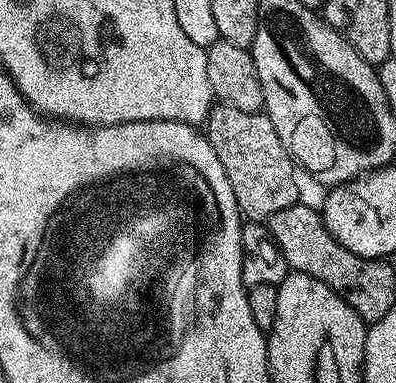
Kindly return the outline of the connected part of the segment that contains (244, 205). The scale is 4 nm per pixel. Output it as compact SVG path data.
M227 103L213 104L204 124L204 134L224 165L245 220L267 222L280 209L290 208L299 200L296 164L265 112L237 109Z

